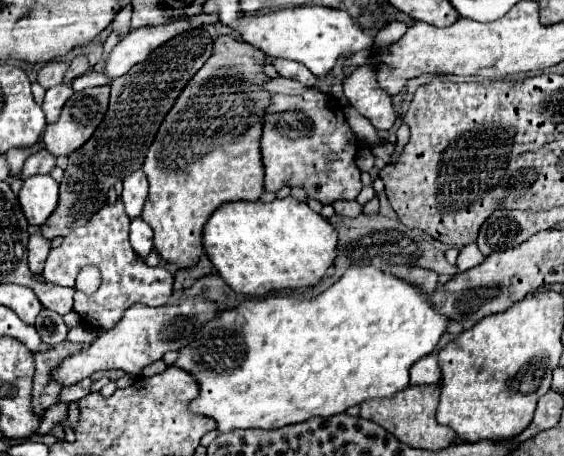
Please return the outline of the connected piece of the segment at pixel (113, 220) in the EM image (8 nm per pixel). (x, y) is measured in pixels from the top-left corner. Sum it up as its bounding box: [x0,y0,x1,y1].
[43,201,173,329]

